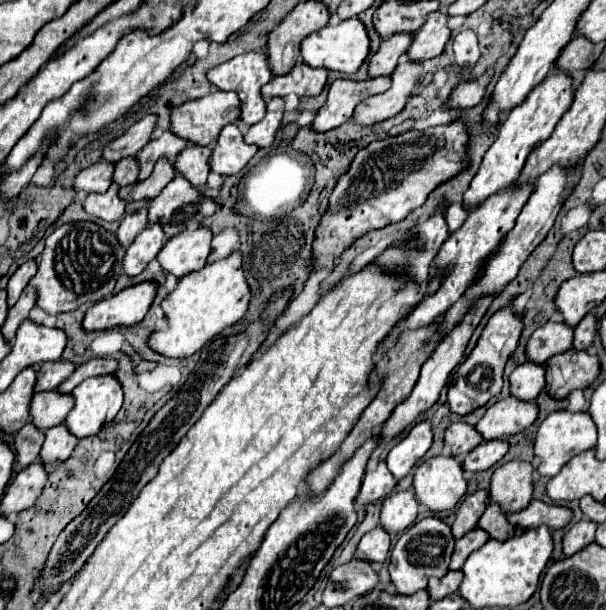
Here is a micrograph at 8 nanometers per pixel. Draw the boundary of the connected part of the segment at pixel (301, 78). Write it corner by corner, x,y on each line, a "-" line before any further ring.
304,61
294,65
294,69
286,75
274,75
270,83
262,87
262,95
266,99
272,97
286,97
288,93
296,93
298,97
306,95
320,95
326,87
328,71
326,69
314,69
306,65

